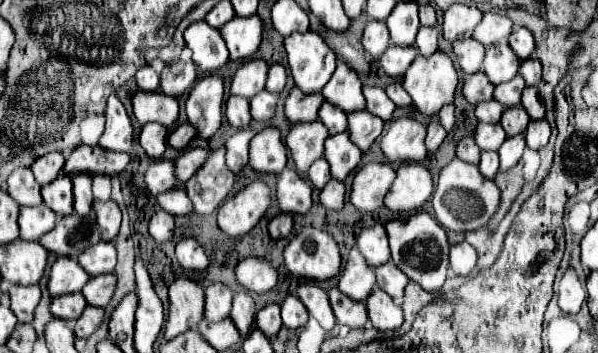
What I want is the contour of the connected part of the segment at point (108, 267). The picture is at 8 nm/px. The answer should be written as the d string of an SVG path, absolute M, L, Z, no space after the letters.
M95 244L95 248L89 248L87 252L79 254L79 266L91 276L101 276L101 274L109 274L115 268L115 244Z

